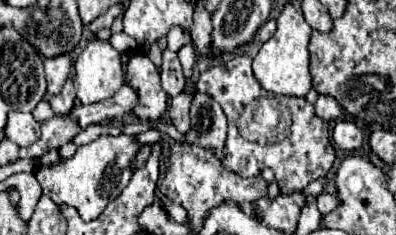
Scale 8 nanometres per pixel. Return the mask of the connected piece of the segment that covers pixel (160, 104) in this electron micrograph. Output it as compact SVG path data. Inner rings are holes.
M135 52L129 56L125 66L125 84L137 92L137 104L133 114L139 120L159 122L167 112L167 94L159 82L159 70L149 60L145 52Z

